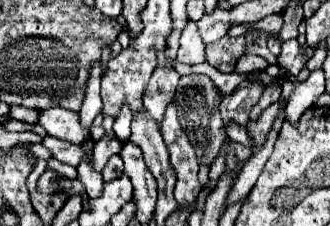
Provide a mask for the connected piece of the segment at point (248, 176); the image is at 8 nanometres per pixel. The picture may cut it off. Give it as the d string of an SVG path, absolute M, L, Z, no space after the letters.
M281 103L281 111L277 113L277 119L273 121L273 127L271 127L271 131L269 131L269 135L267 135L265 145L257 151L257 155L253 155L253 157L245 163L245 167L241 169L237 181L233 183L233 189L231 189L229 199L227 199L227 205L233 205L233 203L237 203L239 199L245 199L245 197L249 195L249 191L253 189L253 185L255 185L259 173L263 171L263 165L267 163L267 159L269 159L269 155L271 155L271 151L273 151L273 145L275 145L275 141L277 141L277 137L279 137L279 131L281 131L283 121L285 121L285 103Z

